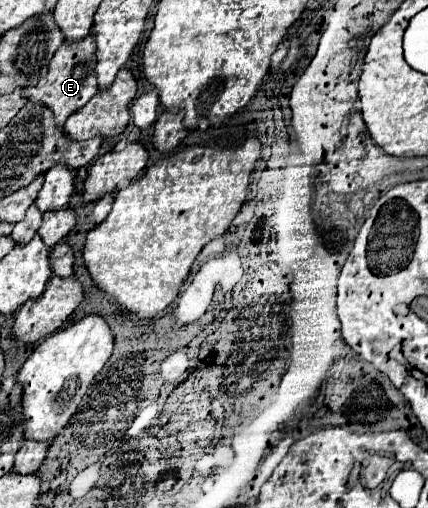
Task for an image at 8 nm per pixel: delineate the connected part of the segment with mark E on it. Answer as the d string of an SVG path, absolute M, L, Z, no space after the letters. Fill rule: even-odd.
M93 33L89 37L85 37L81 43L63 43L55 57L49 63L49 73L45 79L41 79L41 83L37 83L35 87L25 89L25 99L31 103L41 103L45 107L49 107L55 115L55 125L59 129L63 129L67 117L71 113L75 113L77 109L81 109L95 93L97 93L97 77L95 77L95 43L93 43Z

